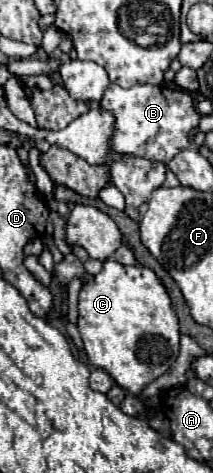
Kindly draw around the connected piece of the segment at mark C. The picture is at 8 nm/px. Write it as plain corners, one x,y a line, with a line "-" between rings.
107,259
101,273
95,275
91,285
85,285
79,293
79,323
77,329
83,337
83,345
89,363
107,371
113,381
125,391
139,395
151,381
161,377
179,355
179,321
171,305
171,297
157,275
143,265
125,267
113,259

